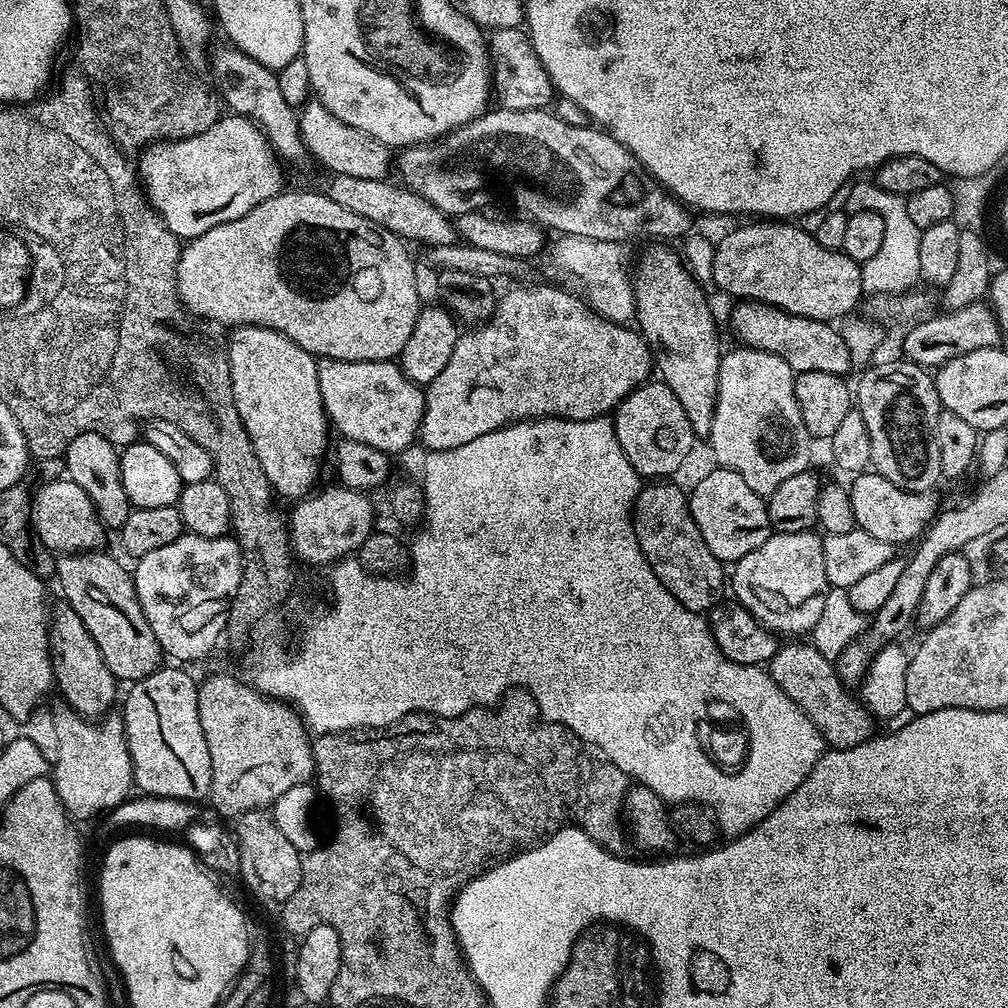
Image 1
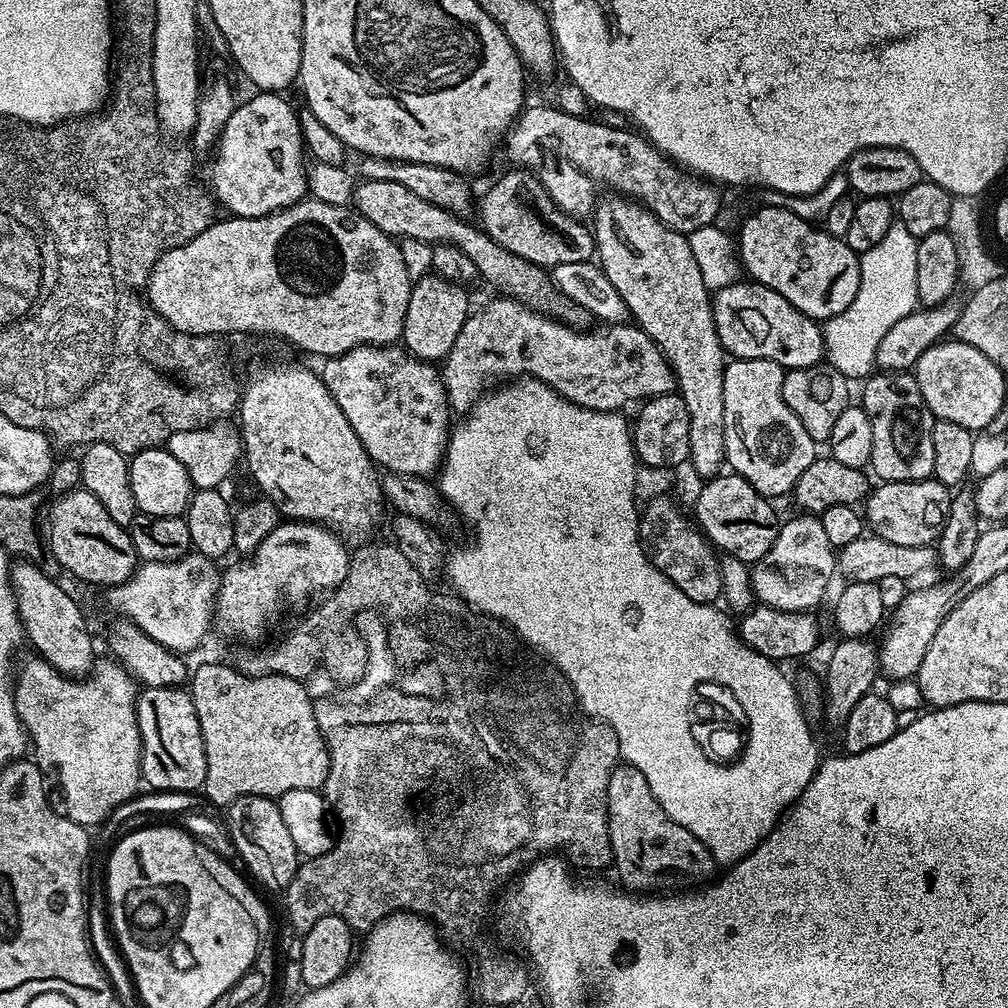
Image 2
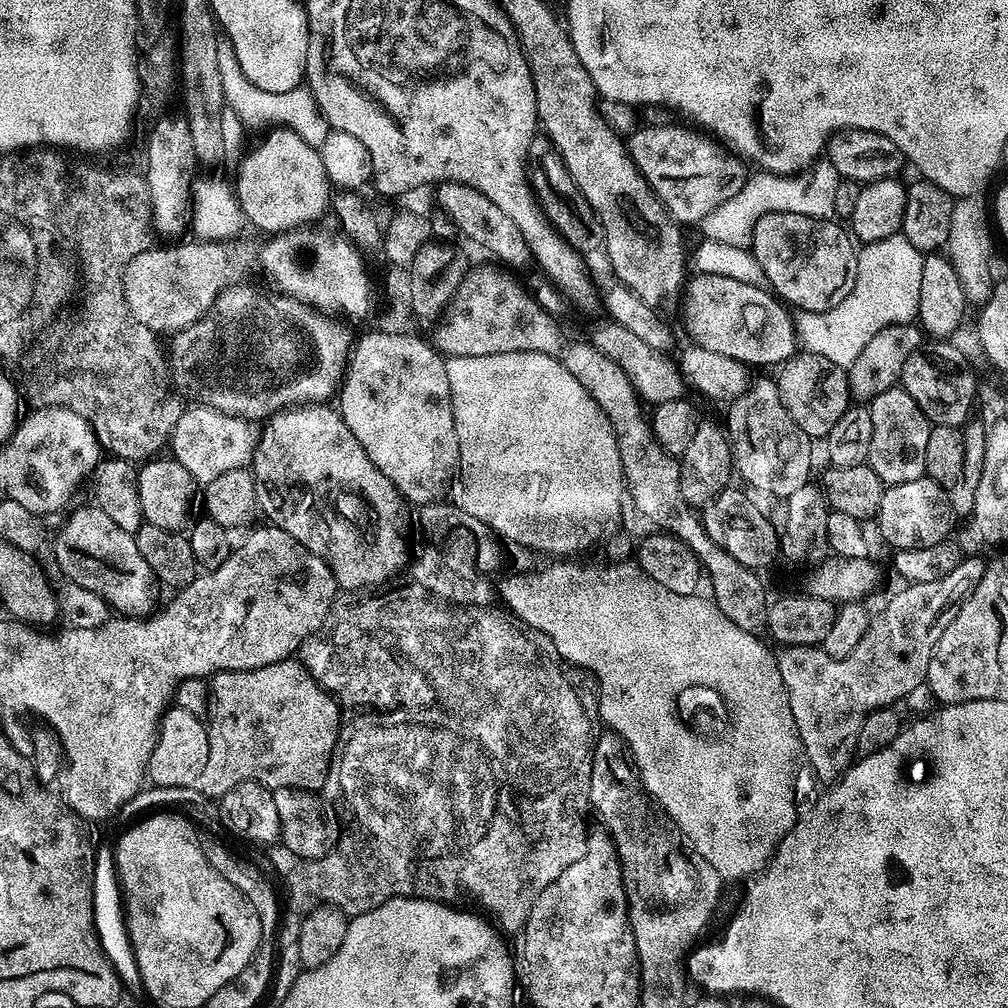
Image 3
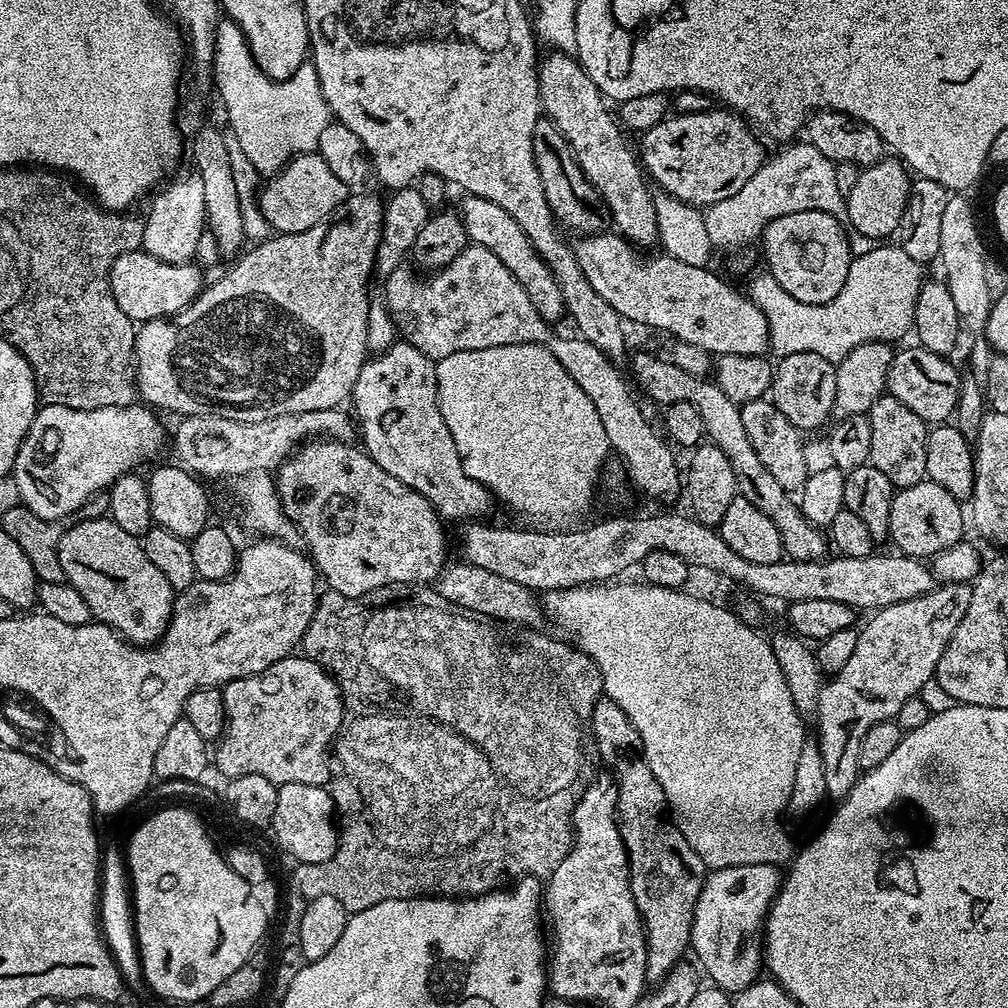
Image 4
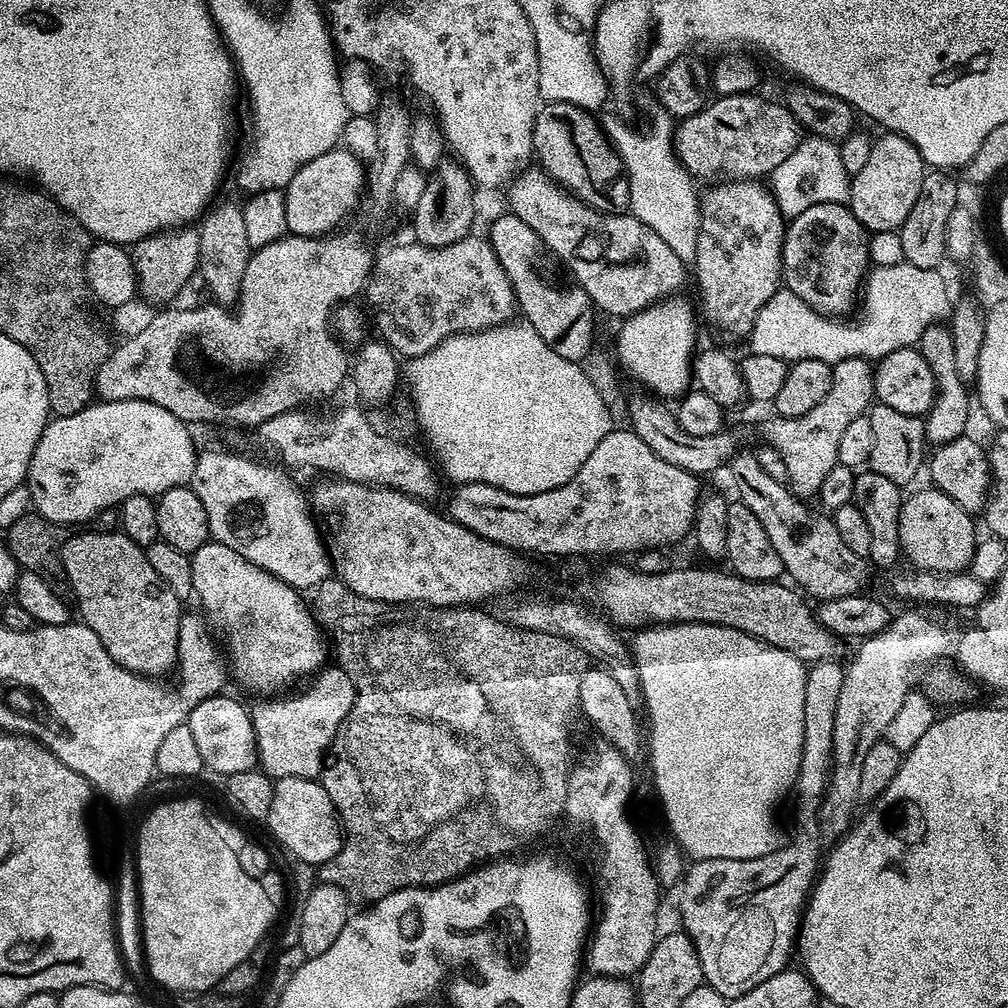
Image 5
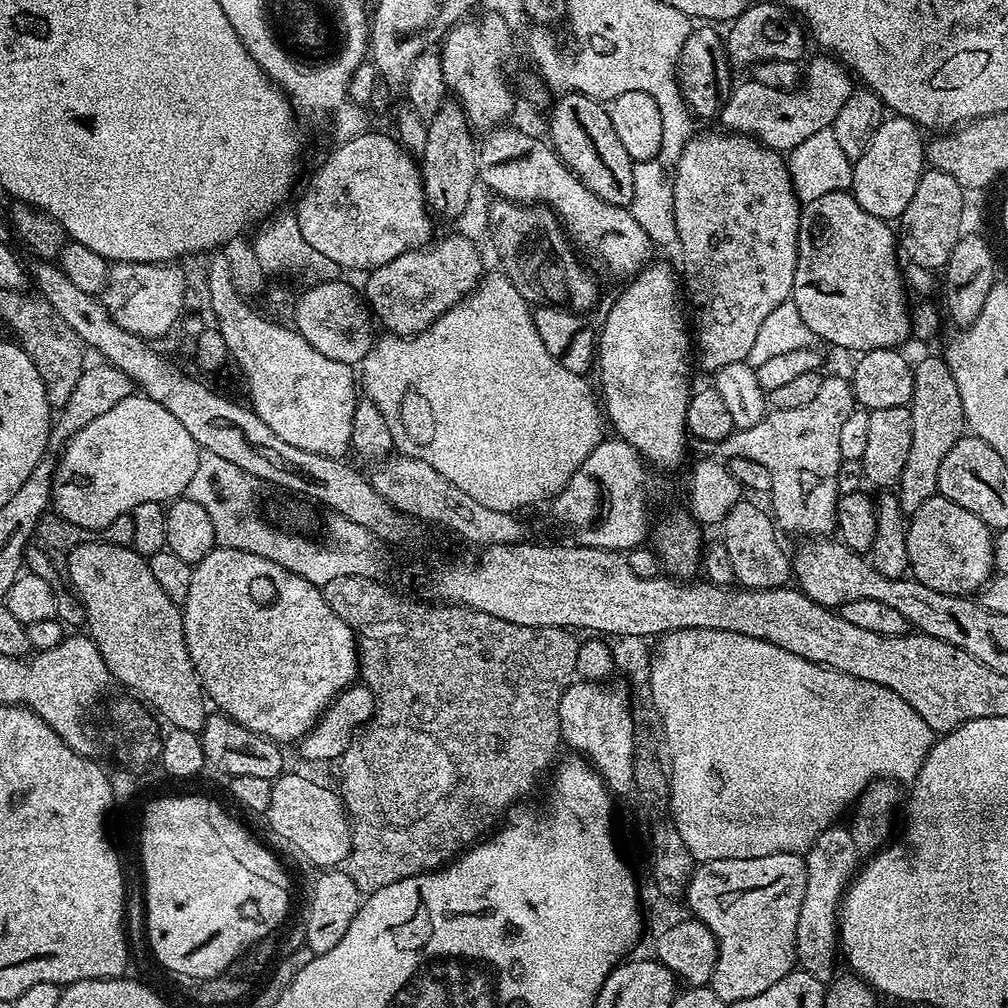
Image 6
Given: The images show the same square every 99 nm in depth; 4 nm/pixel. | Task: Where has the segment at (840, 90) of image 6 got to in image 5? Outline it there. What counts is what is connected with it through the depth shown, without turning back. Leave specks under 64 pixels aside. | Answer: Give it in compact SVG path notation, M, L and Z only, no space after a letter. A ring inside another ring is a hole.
M751 92L736 93L733 96L716 96L712 101L705 103L700 112L694 113L692 117L681 119L674 128L674 151L676 157L680 159L680 165L695 178L700 180L712 180L708 182L727 182L729 180L752 180L755 178L767 177L775 168L782 166L782 162L786 162L786 158L790 158L790 154L795 150L802 139L802 129L797 120L792 116L791 110L783 103L775 104L772 100L767 100L764 96L758 96Z

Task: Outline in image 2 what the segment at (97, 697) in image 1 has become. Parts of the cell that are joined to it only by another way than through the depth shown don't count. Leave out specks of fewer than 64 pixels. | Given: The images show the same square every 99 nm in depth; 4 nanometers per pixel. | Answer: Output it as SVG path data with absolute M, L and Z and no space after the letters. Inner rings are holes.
M32 562L12 564L12 589L16 595L18 615L24 623L27 643L37 648L39 655L50 666L54 666L63 676L84 678L94 667L92 660L92 636L84 621L84 612L76 605L76 600L63 588L59 579L48 575L43 567Z

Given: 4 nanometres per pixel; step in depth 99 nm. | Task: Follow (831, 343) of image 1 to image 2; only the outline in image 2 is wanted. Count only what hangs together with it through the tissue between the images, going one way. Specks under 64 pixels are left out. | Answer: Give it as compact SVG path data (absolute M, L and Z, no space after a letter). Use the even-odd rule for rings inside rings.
M755 282L744 283L726 286L712 296L714 326L729 357L738 360L766 358L778 362L785 370L809 368L825 359L824 329L817 321L790 306L782 294Z

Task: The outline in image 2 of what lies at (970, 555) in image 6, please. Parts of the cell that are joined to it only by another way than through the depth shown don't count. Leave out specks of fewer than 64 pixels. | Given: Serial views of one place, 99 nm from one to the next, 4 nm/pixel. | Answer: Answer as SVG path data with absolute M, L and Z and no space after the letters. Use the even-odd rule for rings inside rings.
M935 478L914 482L890 480L877 485L869 491L862 508L867 527L886 542L894 542L894 546L935 545L948 517L950 489Z

